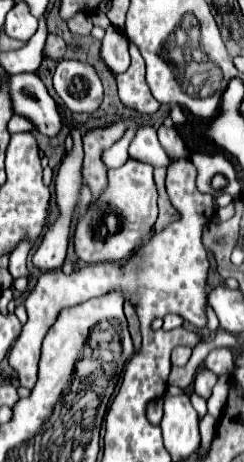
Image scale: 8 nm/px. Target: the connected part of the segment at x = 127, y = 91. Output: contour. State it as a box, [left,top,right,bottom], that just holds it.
[117,43,160,113]

